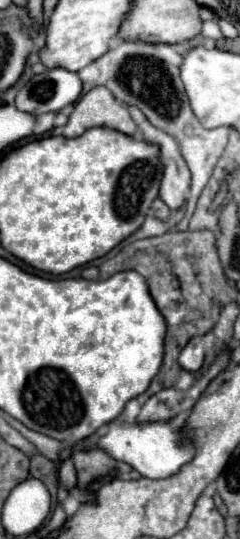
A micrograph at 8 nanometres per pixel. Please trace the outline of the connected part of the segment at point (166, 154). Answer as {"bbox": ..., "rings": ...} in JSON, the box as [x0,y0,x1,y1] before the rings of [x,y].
{"bbox":[129,106,191,212],"rings":[[[129,106],[129,112],[131,112],[133,120],[137,122],[139,134],[143,136],[143,140],[155,142],[155,144],[161,146],[161,162],[165,166],[165,172],[163,172],[163,180],[161,180],[159,198],[169,206],[171,212],[175,212],[187,200],[187,192],[189,192],[189,186],[191,186],[189,168],[187,168],[185,160],[181,158],[175,142],[165,132],[153,128],[145,120],[145,116],[141,114],[141,110],[137,110],[135,106]]]}

